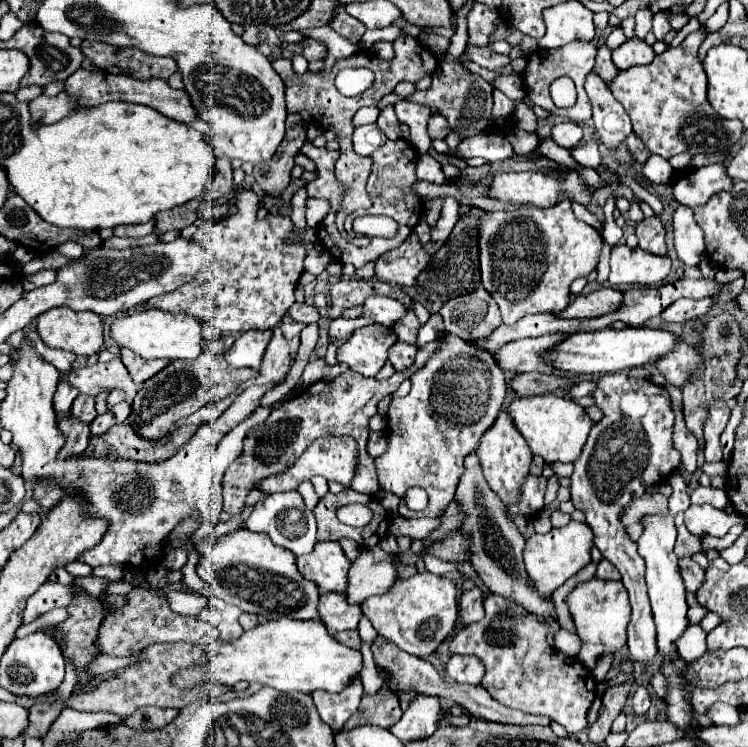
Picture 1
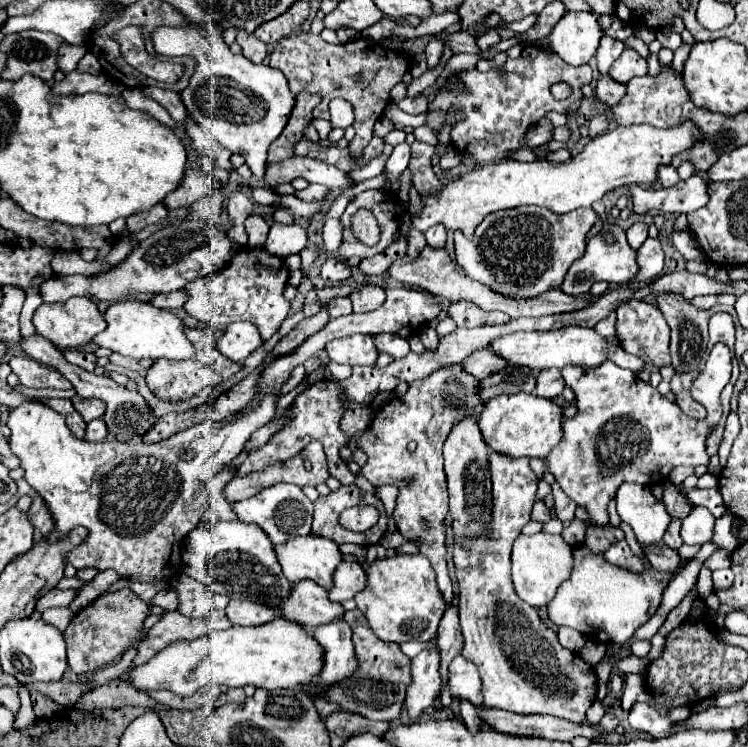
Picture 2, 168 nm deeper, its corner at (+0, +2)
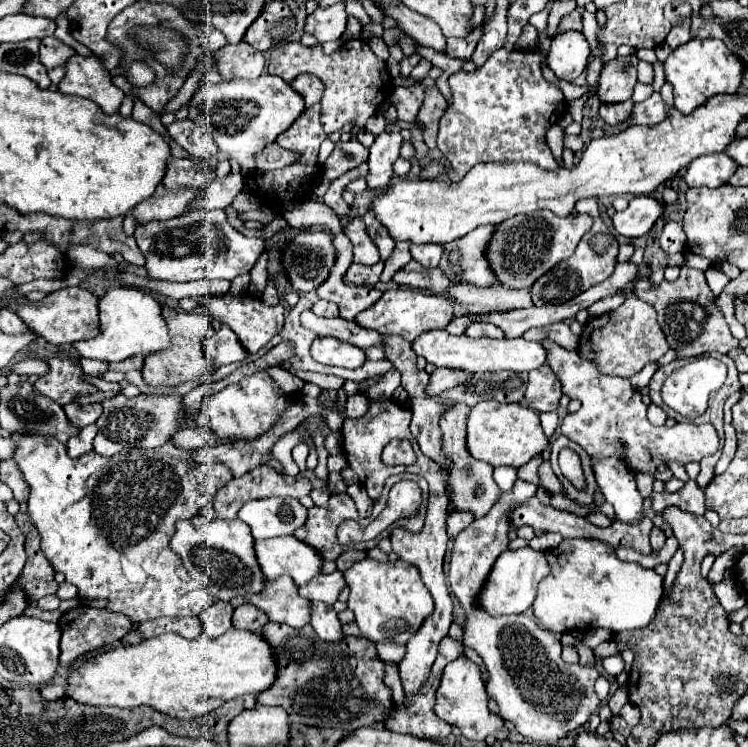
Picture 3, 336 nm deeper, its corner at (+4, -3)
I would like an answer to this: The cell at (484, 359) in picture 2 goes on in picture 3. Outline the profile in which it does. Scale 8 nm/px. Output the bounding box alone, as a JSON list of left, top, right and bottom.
[425,369,471,397]

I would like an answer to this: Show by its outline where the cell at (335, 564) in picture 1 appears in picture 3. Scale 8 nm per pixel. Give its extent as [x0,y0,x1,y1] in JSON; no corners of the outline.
[255,535,321,585]

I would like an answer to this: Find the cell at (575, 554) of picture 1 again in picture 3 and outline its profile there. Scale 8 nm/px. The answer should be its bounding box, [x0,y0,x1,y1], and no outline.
[475,547,549,615]

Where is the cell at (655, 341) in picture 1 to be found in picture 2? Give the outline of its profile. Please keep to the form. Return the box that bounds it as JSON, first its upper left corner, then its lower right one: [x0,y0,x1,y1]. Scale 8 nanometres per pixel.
[491,326,609,370]

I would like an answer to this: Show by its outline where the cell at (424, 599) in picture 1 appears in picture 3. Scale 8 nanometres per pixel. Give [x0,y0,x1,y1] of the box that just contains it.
[345,557,433,643]

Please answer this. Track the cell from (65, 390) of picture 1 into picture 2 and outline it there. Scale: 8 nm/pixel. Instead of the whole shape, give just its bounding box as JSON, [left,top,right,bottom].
[8,356,71,390]

